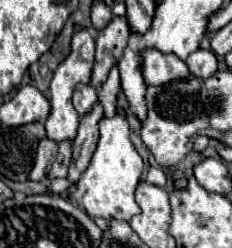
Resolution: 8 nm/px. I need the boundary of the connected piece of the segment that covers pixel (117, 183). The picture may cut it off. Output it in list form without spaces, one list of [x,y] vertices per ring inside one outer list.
[[[114,115],[112,119],[100,121],[100,141],[94,151],[94,157],[88,169],[82,173],[80,181],[76,183],[76,191],[72,193],[72,201],[80,205],[92,219],[102,217],[106,221],[130,221],[134,215],[140,213],[138,203],[134,201],[134,191],[140,181],[142,173],[142,159],[136,153],[130,137],[128,137],[128,121],[124,115]]]

